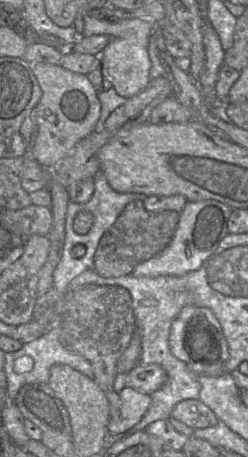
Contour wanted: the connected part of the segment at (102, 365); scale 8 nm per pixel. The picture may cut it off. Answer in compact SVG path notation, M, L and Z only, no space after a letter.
M86 284L69 290L64 295L58 322L62 344L90 362L93 379L109 402L110 420L118 419L121 402L113 388L114 379L118 374L117 363L136 332L129 291L119 286L97 284Z

